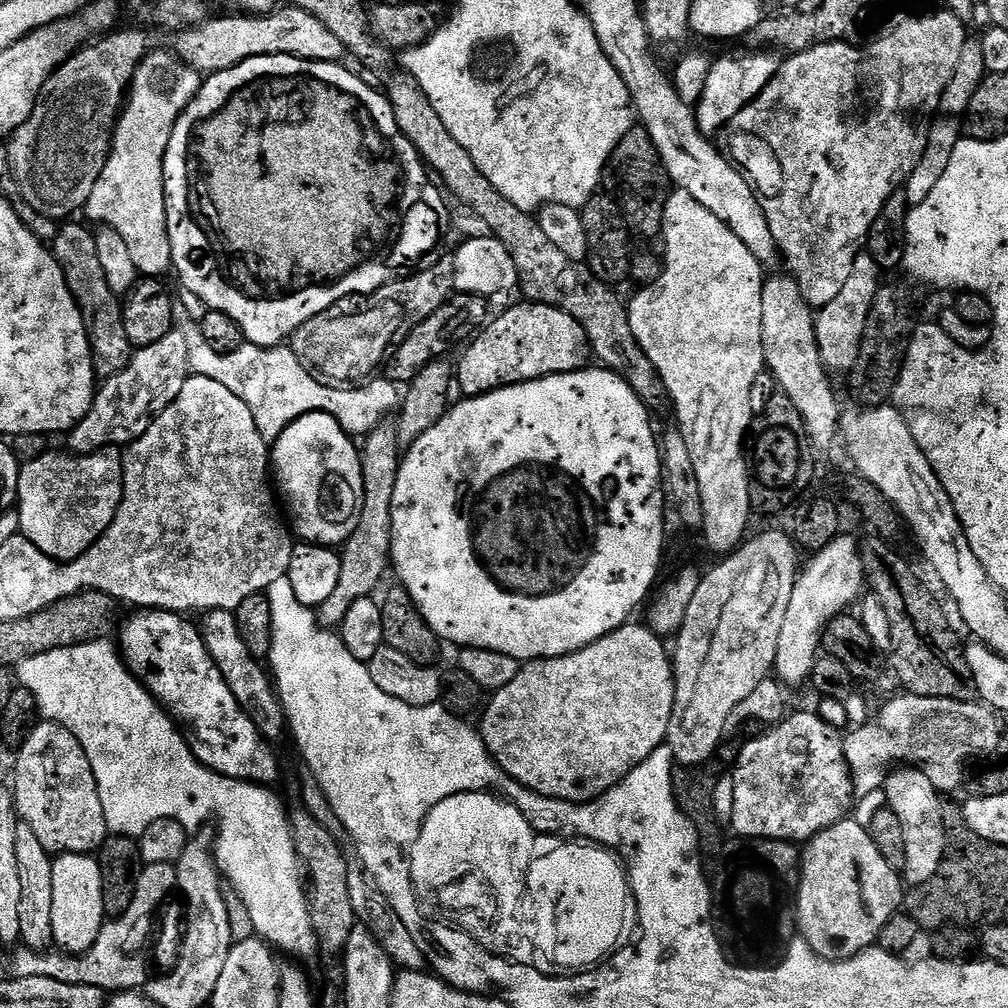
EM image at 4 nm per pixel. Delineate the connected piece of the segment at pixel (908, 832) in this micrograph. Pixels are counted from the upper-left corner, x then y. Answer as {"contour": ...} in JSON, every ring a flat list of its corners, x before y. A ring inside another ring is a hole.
{"contour":[[907,766,893,771,888,783,882,789,887,807,898,814,898,822,902,822,902,838,906,841,906,862,902,876,909,885,929,884,940,864,944,861,944,850,948,846,948,833,944,827,945,813,940,812,941,793,928,778,916,769]]}

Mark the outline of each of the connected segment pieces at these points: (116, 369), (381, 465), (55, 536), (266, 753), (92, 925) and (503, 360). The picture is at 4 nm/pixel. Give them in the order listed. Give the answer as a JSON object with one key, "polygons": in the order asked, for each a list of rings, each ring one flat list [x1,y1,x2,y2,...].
{"polygons":[[[68,222,61,227,56,239,51,241,50,247,53,256,60,263,60,269,64,271,64,280,68,284,70,294,80,307,88,341,92,347,96,375,107,378,126,370,126,366,132,360,134,349,130,338,126,338,121,297,114,290,110,290,110,282,106,282,106,273,102,271,93,229,72,223,76,222]],[[385,422,363,437,360,465,364,502,356,529,342,545,342,571,338,577,338,586,334,589,334,594,330,594,330,598,326,598,326,602,322,602,318,610,320,627,325,630,339,629,341,622,346,618,346,613,350,611,350,606,354,606,354,602,362,598,372,596,384,576,384,571,389,571,392,552,392,503,402,459,402,449,397,444,396,427,395,423]],[[119,447,105,448,87,456,64,452,49,450,34,458,34,462,23,465,18,486,14,489,14,496,20,503,20,532,38,546,42,554,61,562,77,560,83,552,90,550,90,546,94,546,96,539,114,522,124,493,124,457]],[[136,610,118,628,118,651,132,675,151,692,156,703,176,722,188,749,202,766,227,780,272,786,280,776,273,745,260,735,252,719,230,694,226,678,204,645,199,627,174,612]],[[60,854,53,859,52,874,54,884,52,897,54,898,54,934,52,935,55,947,68,954,83,954,94,946,98,934,104,929,106,917,104,915,104,903,102,902,102,874,100,873,100,861,91,855,82,856]],[[519,303,506,309,497,320,495,317,463,349,464,357,454,368,454,380,465,397,484,396,510,384,525,384,527,380,589,367,592,348,579,322,549,304]]]}

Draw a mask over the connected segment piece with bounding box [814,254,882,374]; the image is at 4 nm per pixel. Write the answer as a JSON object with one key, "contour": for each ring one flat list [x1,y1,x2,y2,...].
{"contour":[[867,254,856,257,854,270,850,270,850,278,842,285,842,290,826,307,815,313,816,341,820,357,825,369,836,372,851,373,854,362,858,362,858,354,862,346,862,334,866,330,866,318,870,314,870,306,874,302,876,293,882,287,882,270,874,262,874,258]]}

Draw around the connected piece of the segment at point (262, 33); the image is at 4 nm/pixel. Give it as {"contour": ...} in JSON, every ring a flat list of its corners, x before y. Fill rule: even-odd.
{"contour":[[295,6,283,8,271,14,239,14,240,16,224,16,221,20,210,18,203,24,196,25,195,28,186,28,175,37,175,55,201,74,221,72,259,56,297,56,300,60,320,60,324,64,345,59,343,57,346,56,344,44,338,38,334,38,334,34,330,34,330,30,326,30,326,26,318,22,318,18,306,14,306,10]]}

